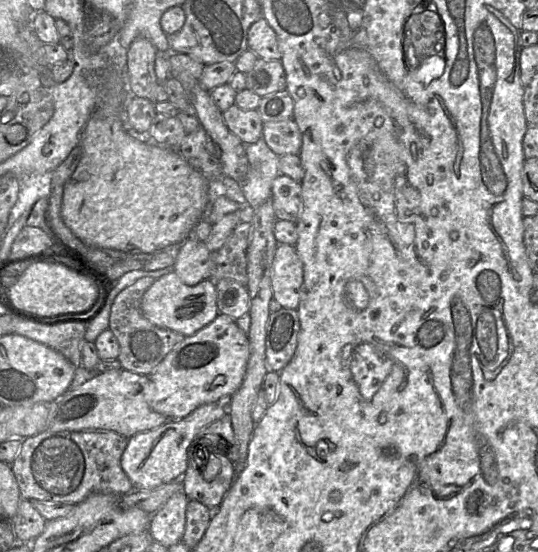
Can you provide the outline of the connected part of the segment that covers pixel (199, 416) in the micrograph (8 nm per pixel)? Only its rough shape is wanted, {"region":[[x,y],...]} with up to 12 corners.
{"region":[[207,403],[129,438],[121,467],[133,490],[186,472],[193,442],[226,413]]}

